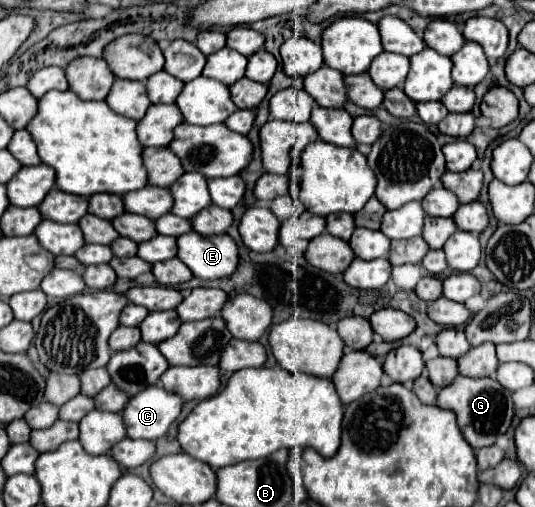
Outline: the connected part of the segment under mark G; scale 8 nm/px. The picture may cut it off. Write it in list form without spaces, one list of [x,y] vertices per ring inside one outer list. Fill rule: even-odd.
[[[456,376],[450,386],[444,386],[438,392],[440,408],[448,408],[456,412],[458,426],[466,442],[478,450],[484,446],[490,446],[496,442],[498,434],[504,434],[512,422],[514,416],[514,404],[512,404],[512,392],[500,386],[492,378],[468,378],[468,376]]]

